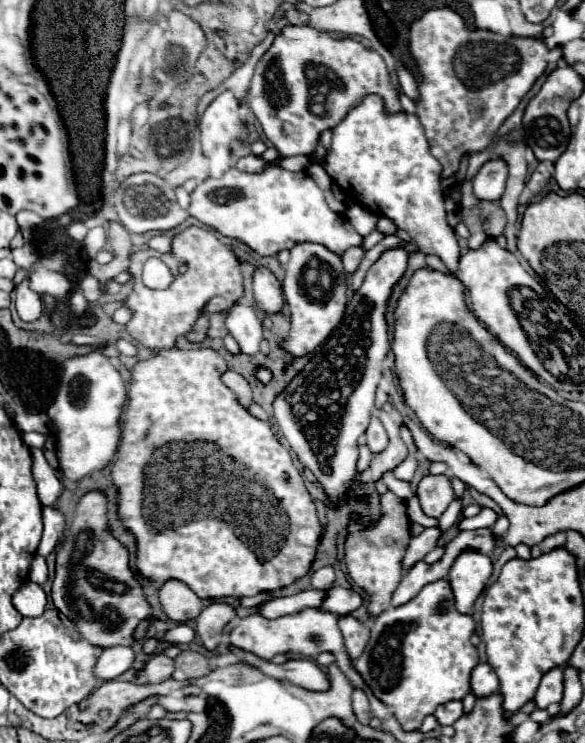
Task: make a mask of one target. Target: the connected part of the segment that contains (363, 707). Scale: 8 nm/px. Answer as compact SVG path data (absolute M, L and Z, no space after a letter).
M355 690L355 692L353 692L353 710L355 710L357 718L359 718L363 724L369 724L369 718L371 718L369 700L367 700L367 696L365 696L363 690Z

